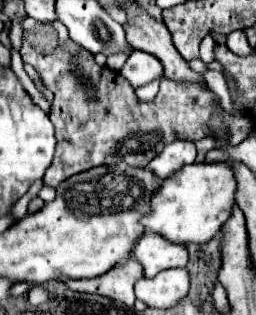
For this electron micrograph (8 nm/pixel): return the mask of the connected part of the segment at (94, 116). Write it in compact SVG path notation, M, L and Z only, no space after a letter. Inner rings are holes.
M26 17L22 21L22 29L24 37L20 55L26 63L30 63L38 71L44 85L54 93L50 121L54 123L56 129L56 153L52 165L46 169L44 175L46 185L56 187L60 181L76 173L88 171L98 165L114 165L118 161L126 161L132 167L146 167L168 143L176 139L196 141L210 135L206 121L212 113L212 103L218 101L210 89L202 85L186 85L162 79L160 91L154 97L154 101L140 101L134 93L134 87L118 71L112 71L106 65L100 67L90 51L84 51L84 47L80 47L78 43L72 43L64 25L58 27L56 23L40 23L32 17Z

